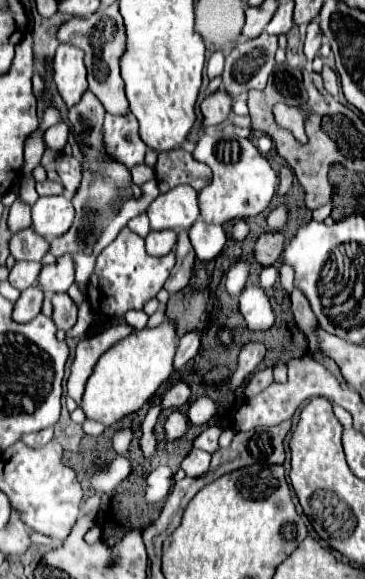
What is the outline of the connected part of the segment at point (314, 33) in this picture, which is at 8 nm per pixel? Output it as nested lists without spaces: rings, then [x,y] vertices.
[[[312,21],[308,25],[308,35],[306,35],[306,41],[304,41],[304,55],[306,55],[308,65],[316,57],[316,53],[320,49],[320,43],[322,43],[322,31],[318,29],[318,21]]]

